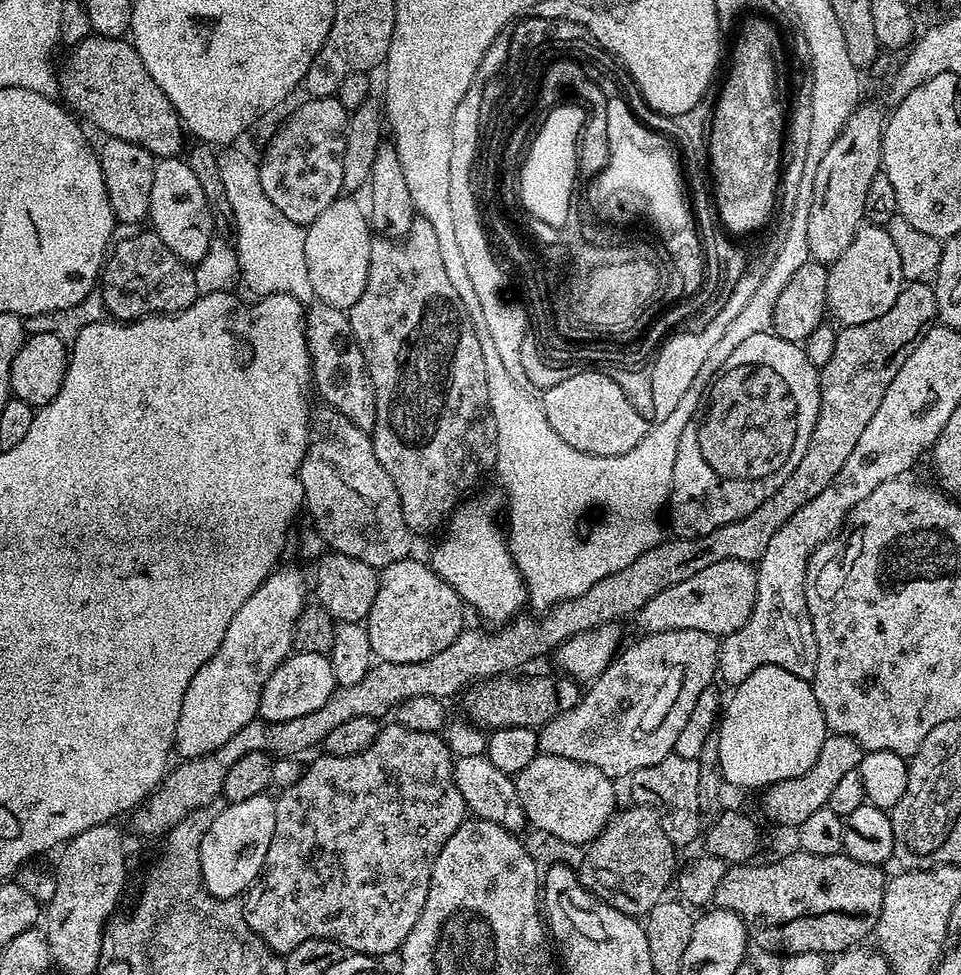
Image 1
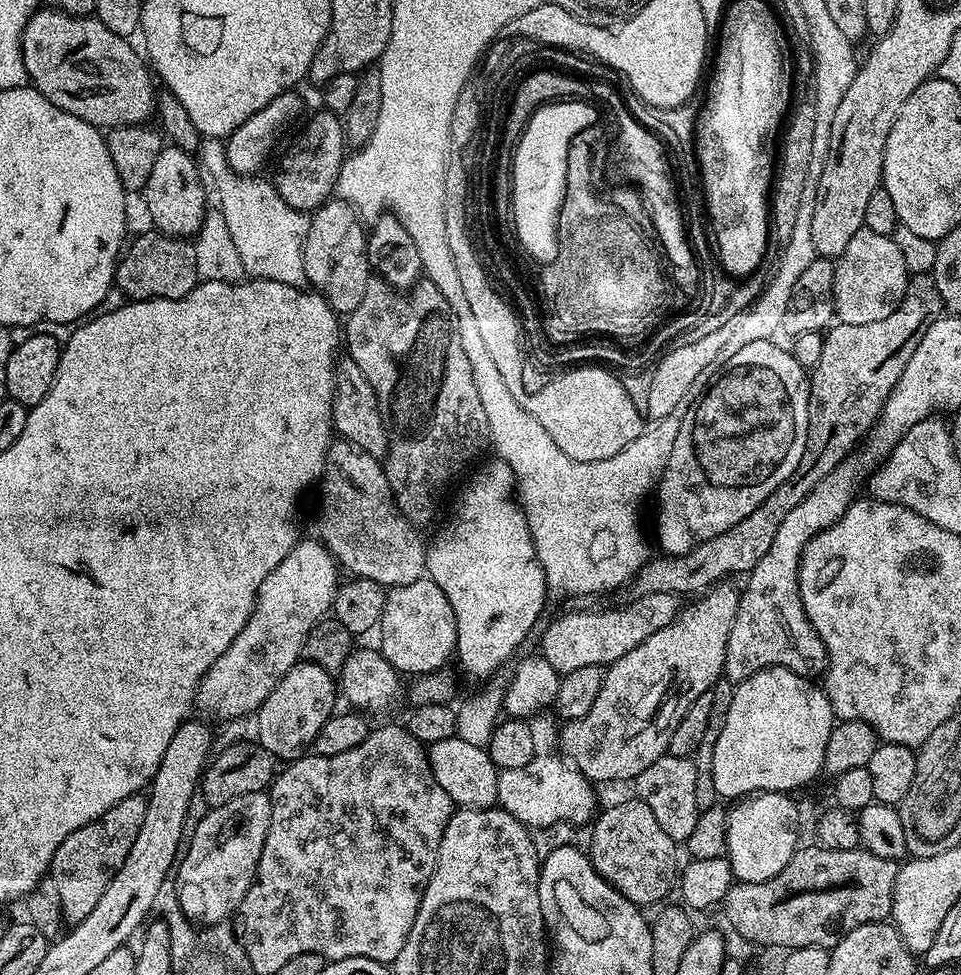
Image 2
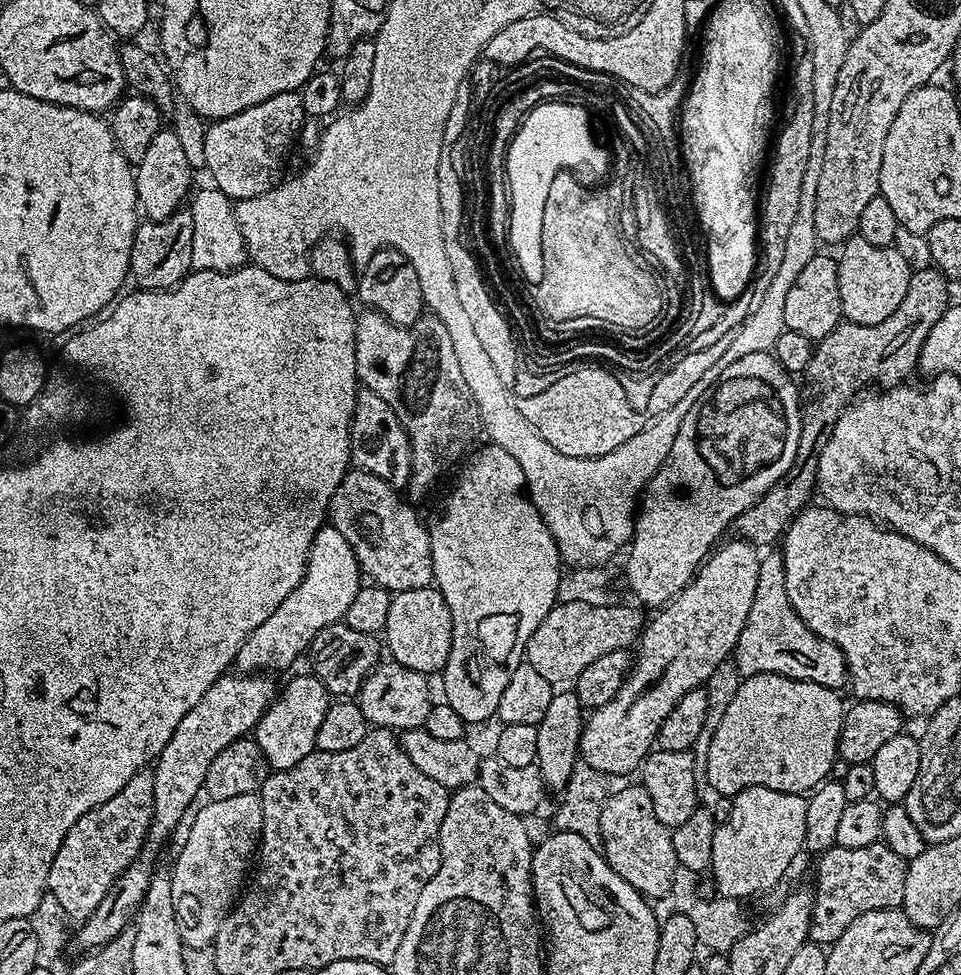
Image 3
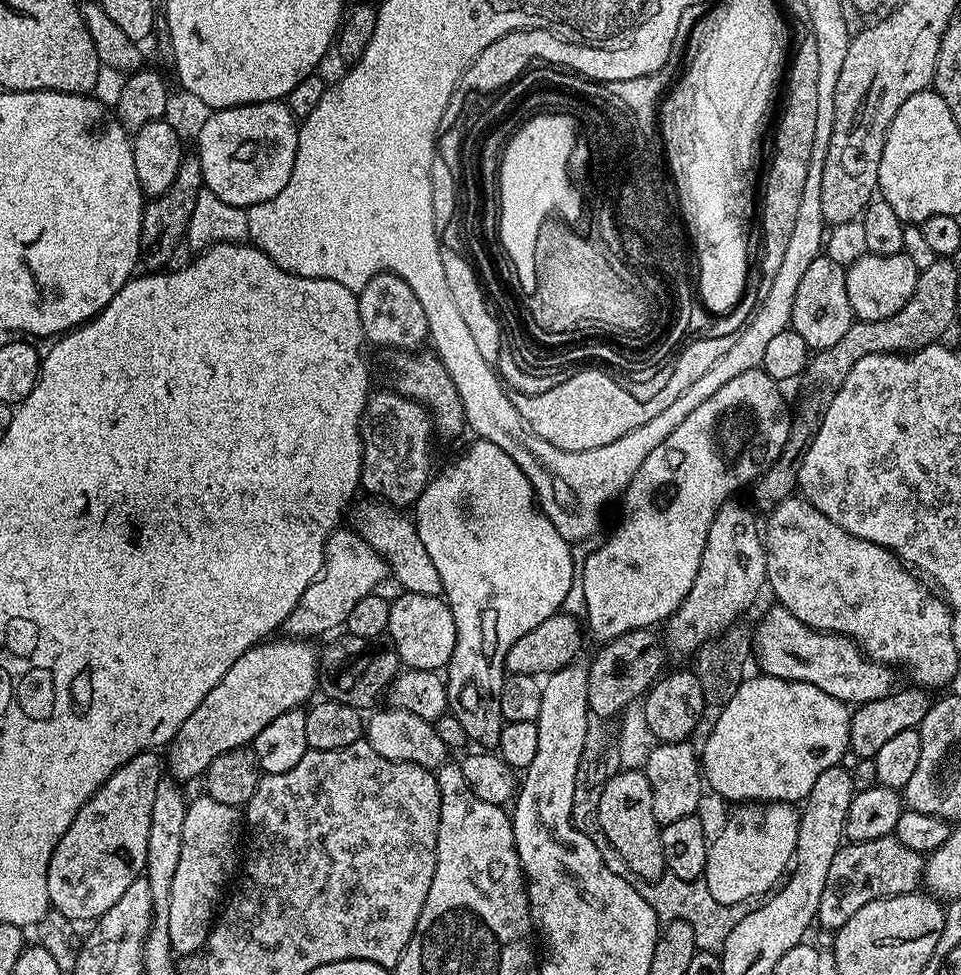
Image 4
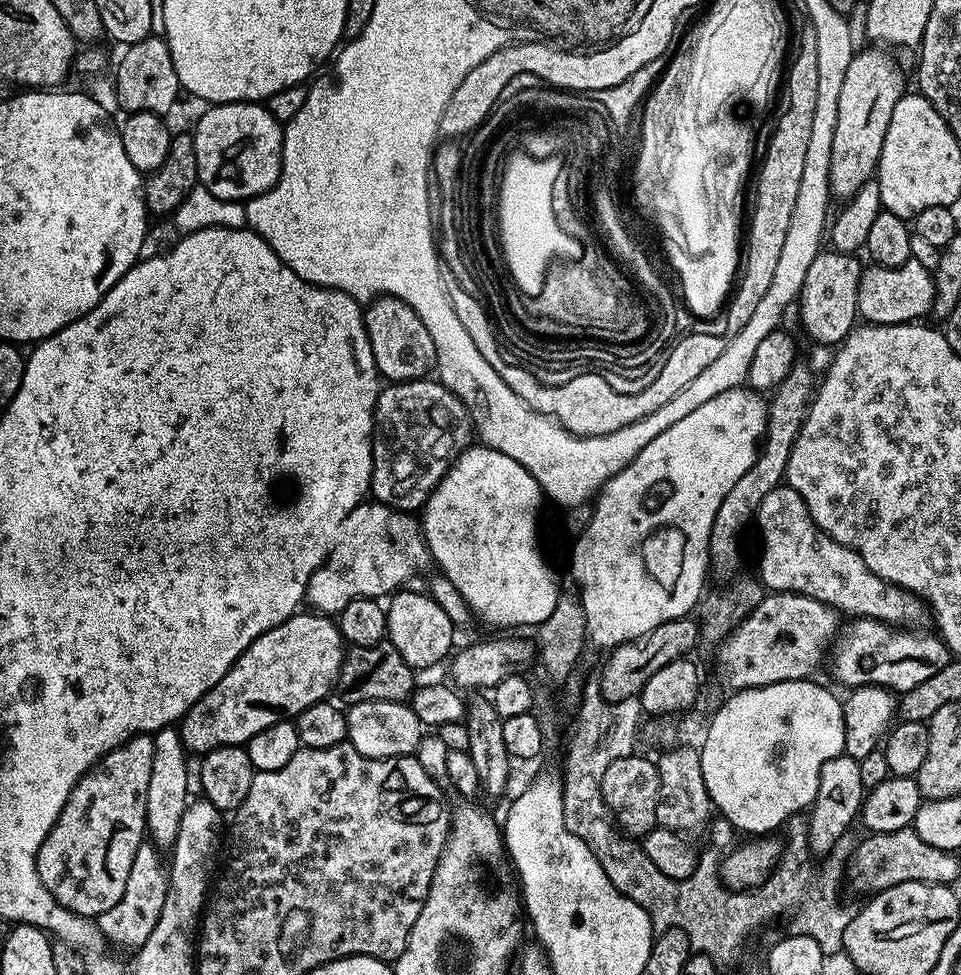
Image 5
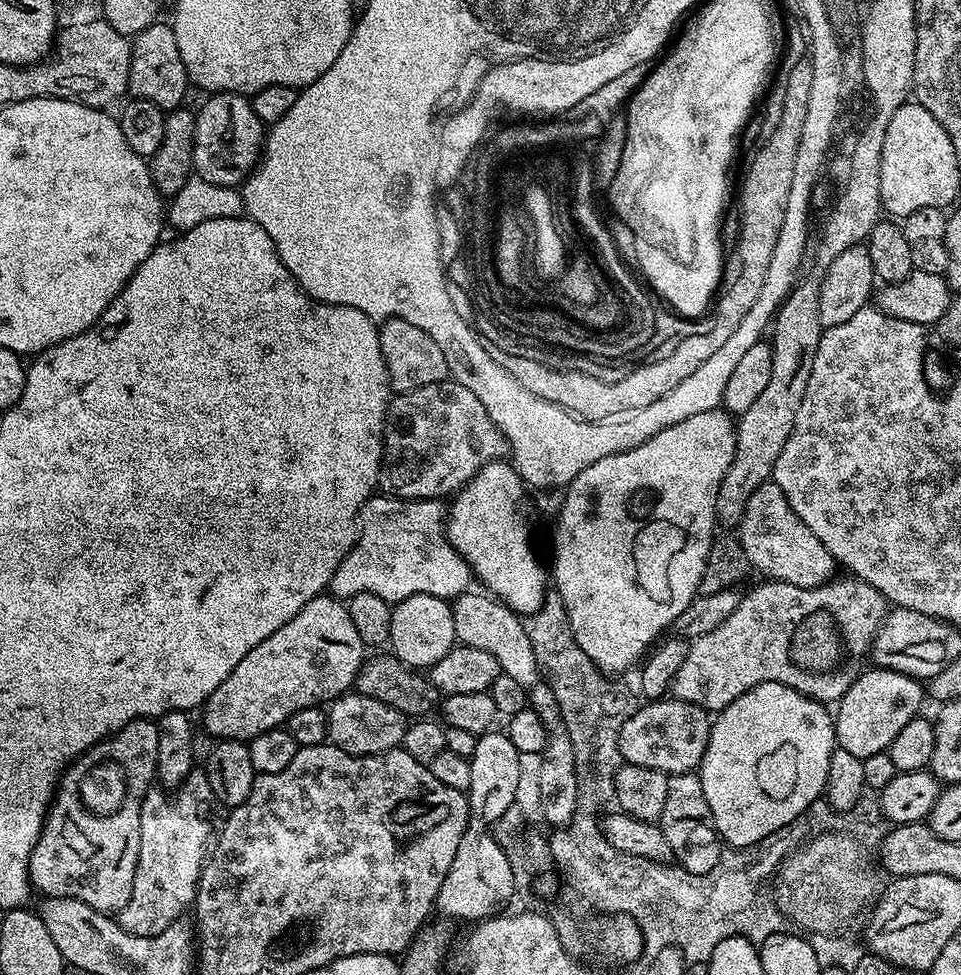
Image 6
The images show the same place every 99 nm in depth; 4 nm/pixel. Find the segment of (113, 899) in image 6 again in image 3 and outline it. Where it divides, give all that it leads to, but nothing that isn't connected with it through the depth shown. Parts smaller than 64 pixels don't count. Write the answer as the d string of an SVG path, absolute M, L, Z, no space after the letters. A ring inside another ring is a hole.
M145 770L134 774L110 802L94 806L66 834L54 862L50 862L47 891L66 910L69 921L83 922L94 910L98 902L116 887L116 879L138 858L148 839L148 828L154 814L154 774Z

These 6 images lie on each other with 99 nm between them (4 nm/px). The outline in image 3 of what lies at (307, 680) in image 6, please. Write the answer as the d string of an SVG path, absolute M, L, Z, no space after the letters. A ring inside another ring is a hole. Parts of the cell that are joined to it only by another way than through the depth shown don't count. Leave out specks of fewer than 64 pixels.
M225 674L219 676L198 698L194 710L178 722L178 730L170 737L170 742L155 757L154 767L154 814L152 824L148 828L148 839L144 841L144 848L130 866L116 879L116 887L98 902L98 910L90 914L87 920L79 925L80 933L75 933L74 940L84 947L84 950L95 950L101 944L110 942L123 930L129 927L134 913L140 907L142 898L146 894L146 886L150 886L152 872L158 866L156 855L160 847L168 840L168 835L180 824L180 819L188 812L188 807L201 795L204 779L214 758L222 750L236 740L247 737L262 718L262 714L272 705L278 691L277 685L268 681L264 674Z

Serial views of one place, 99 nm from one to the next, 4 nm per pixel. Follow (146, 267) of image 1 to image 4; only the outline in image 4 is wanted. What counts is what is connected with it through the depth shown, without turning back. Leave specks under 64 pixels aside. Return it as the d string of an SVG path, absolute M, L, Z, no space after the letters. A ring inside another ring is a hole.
M192 154L185 155L180 164L178 174L174 182L162 195L153 196L144 205L144 217L142 218L142 230L140 231L140 246L142 249L142 260L152 270L160 270L164 264L176 252L176 247L184 240L184 231L188 229L190 213L194 211L194 202L198 202L198 194L205 187L202 166L197 157Z

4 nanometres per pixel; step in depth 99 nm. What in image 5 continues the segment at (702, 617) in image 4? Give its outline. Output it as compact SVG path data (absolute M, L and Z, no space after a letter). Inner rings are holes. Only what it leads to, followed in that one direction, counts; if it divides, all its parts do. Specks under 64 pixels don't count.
M797 362L782 383L775 388L768 400L768 429L764 432L762 447L754 466L734 482L730 494L722 498L722 506L718 506L718 514L712 527L711 555L714 564L720 568L732 568L736 564L736 540L744 536L744 527L755 517L758 506L770 490L774 490L785 479L784 471L790 458L790 450L798 438L804 417L808 414L810 397L814 392L812 372L803 362Z

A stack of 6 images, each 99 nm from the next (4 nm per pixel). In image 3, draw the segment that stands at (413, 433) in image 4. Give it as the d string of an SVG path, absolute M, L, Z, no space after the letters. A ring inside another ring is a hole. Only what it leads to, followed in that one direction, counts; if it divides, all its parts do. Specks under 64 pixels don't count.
M361 387L356 393L352 421L350 422L351 463L357 469L369 472L376 478L388 483L391 488L403 489L411 476L411 444L408 435L398 422L394 410L378 398L370 389Z

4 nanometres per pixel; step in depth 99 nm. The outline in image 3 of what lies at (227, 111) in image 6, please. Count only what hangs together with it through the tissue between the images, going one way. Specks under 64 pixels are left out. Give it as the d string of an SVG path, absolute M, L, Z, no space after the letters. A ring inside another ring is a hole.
M286 91L276 94L257 106L231 115L230 118L213 121L202 137L204 143L204 162L213 178L213 185L233 201L245 200L266 193L281 181L280 170L286 154L303 122L306 122L305 107L299 91Z

